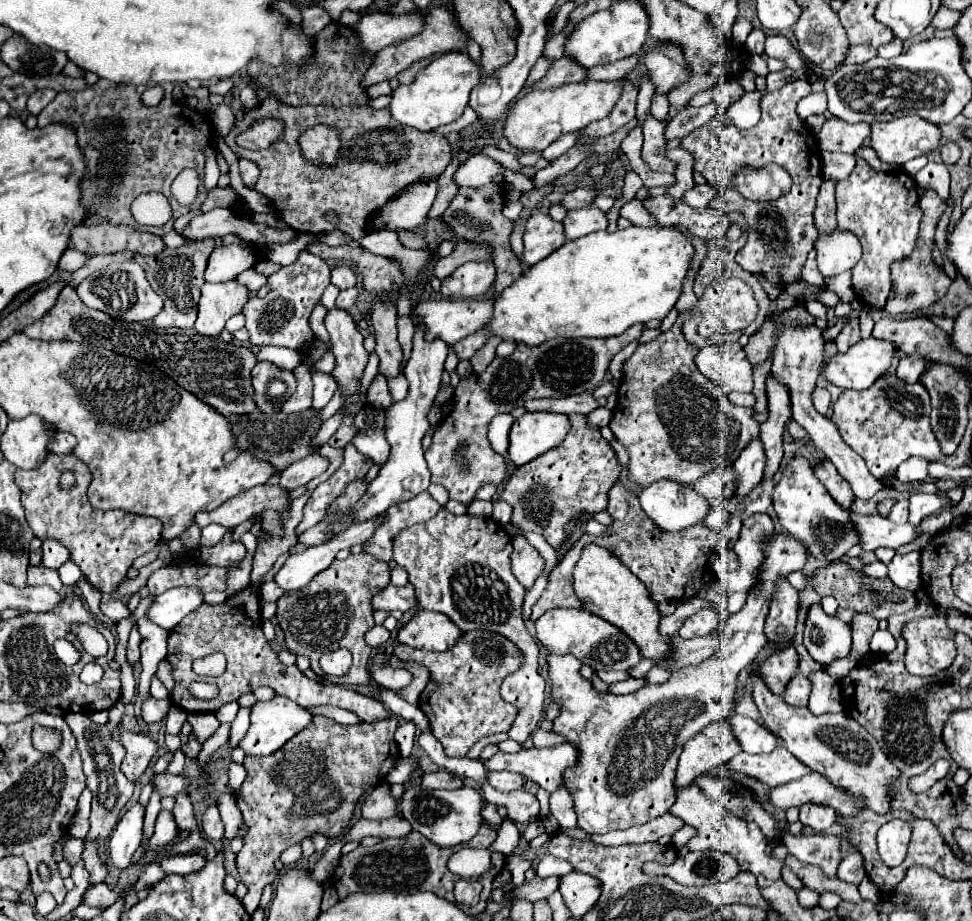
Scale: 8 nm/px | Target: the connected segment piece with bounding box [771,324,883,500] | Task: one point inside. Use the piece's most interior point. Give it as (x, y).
(798, 356)

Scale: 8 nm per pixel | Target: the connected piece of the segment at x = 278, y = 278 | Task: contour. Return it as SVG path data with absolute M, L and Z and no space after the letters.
M303 250L297 260L289 266L283 266L279 272L269 276L271 292L265 298L249 298L245 312L245 328L251 334L253 346L285 346L291 350L307 352L315 340L315 334L309 326L311 310L319 300L319 288L329 286L329 266L325 260Z

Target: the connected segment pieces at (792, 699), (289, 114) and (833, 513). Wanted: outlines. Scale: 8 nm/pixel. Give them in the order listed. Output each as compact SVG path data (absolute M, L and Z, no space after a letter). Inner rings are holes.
M795 674L791 680L789 680L789 686L787 690L783 692L783 700L791 706L807 706L807 698L809 698L809 692L811 692L811 684L807 682L807 678L803 674Z
M275 98L263 100L261 106L245 112L241 122L225 138L227 146L237 154L237 158L247 158L255 162L261 170L255 190L267 196L283 222L295 232L325 234L341 230L355 240L367 236L367 218L381 210L389 198L393 198L401 188L425 178L437 176L451 162L451 146L445 136L435 136L429 132L411 130L409 126L399 126L391 122L387 108L373 110L367 106L287 106ZM263 118L283 120L283 134L267 150L245 150L235 144L235 130L247 130L251 122ZM329 124L341 134L343 150L339 162L331 170L319 170L309 162L303 162L297 138L307 130L307 126ZM327 212L337 214L337 222L327 222Z
M793 456L787 462L787 468L783 470L781 480L771 492L771 500L783 528L791 536L799 538L799 542L803 542L803 546L807 546L809 554L813 554L815 558L837 560L851 546L859 544L857 534L851 530L851 524L847 522L847 510L839 508L839 504L829 496L827 488L815 478L813 466L805 456Z

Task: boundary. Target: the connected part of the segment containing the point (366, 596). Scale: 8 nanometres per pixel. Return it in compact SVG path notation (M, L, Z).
M355 554L347 560L333 560L333 564L319 572L307 588L285 592L277 600L277 620L285 632L287 648L309 656L311 670L319 676L325 676L325 672L319 668L319 658L325 652L347 648L353 654L353 668L341 676L345 682L347 678L351 682L345 686L371 686L371 676L367 672L371 646L363 640L363 636L375 626L369 600L389 584L389 576L391 572L387 562L381 562L371 554Z

